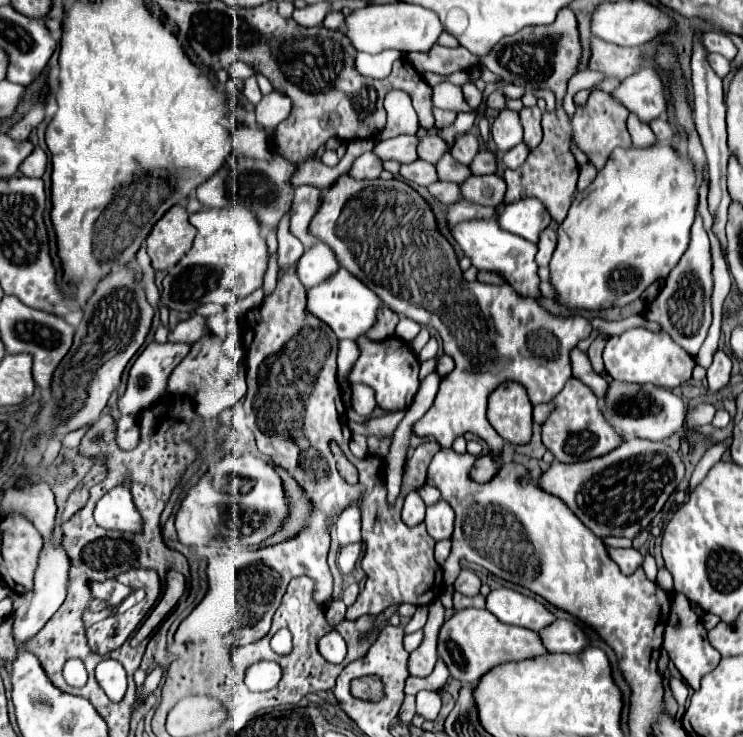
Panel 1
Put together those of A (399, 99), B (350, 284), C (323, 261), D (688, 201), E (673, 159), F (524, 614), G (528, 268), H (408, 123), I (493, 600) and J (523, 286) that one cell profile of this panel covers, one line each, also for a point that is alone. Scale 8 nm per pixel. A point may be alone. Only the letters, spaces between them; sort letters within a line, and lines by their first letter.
A H
B
C
D E
F I
G J

